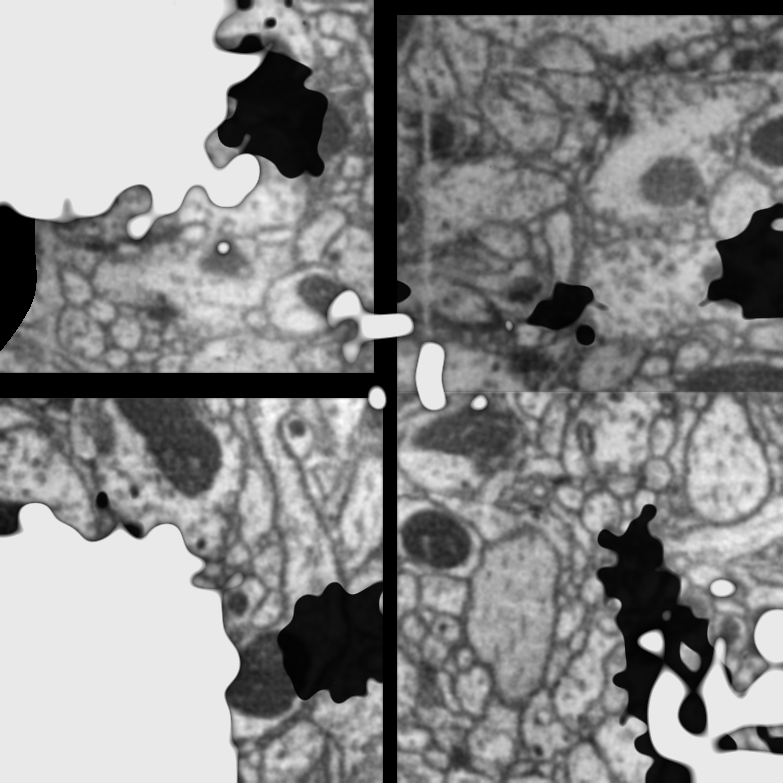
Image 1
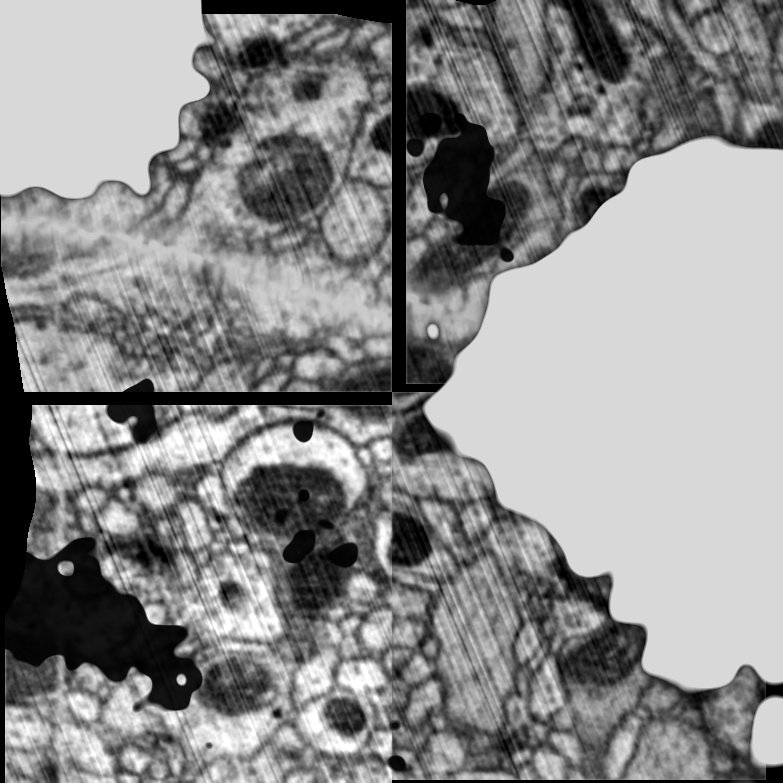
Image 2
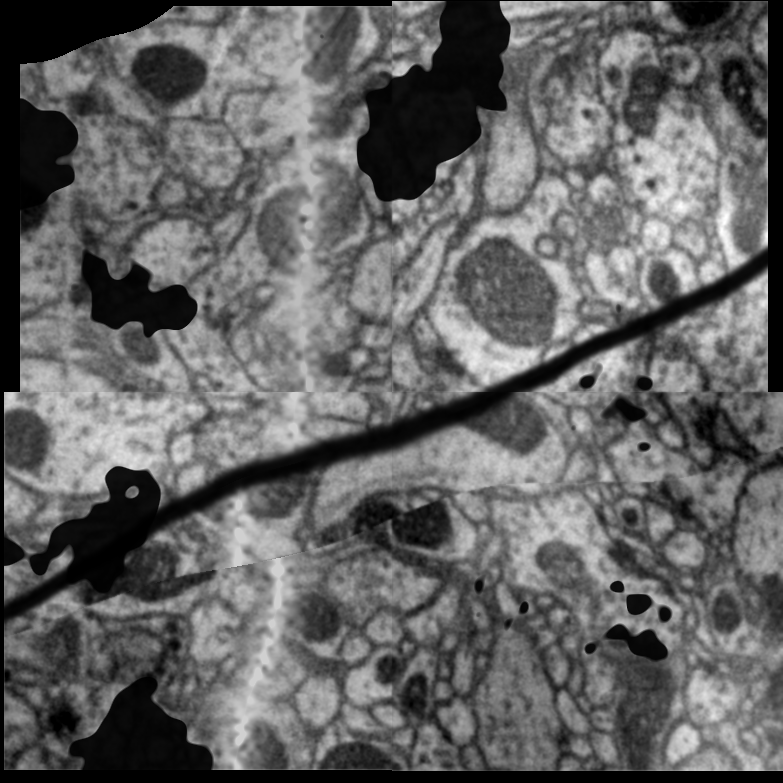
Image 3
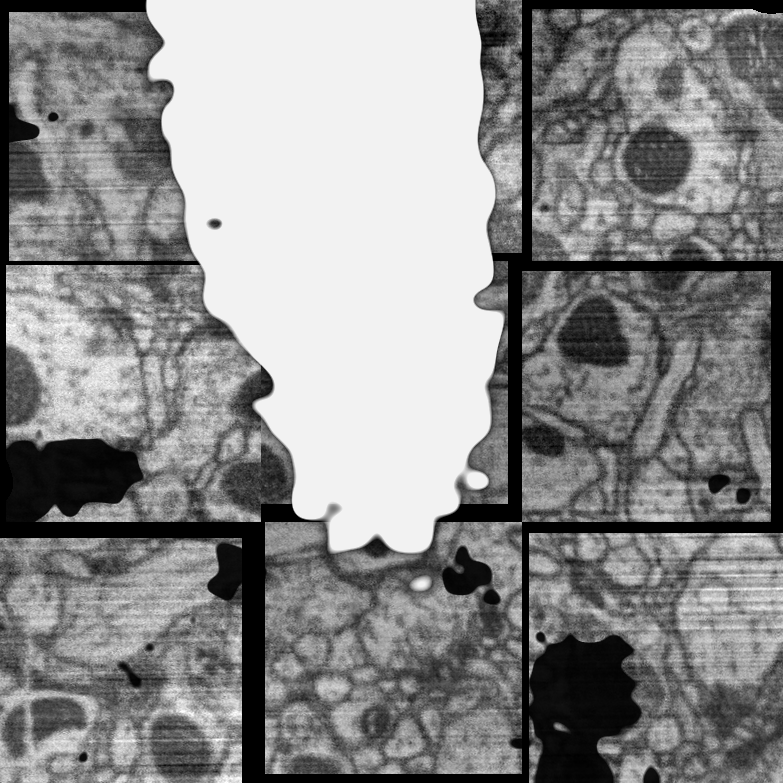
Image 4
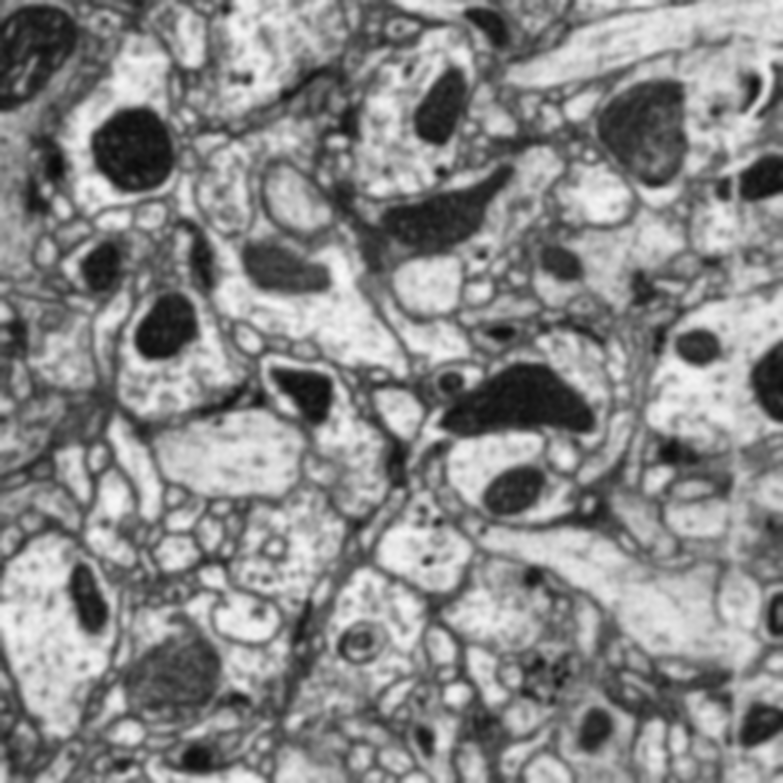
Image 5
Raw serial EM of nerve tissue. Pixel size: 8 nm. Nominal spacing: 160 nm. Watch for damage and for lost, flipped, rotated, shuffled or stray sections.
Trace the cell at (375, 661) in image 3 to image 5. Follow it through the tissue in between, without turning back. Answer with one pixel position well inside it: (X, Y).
(440, 647)

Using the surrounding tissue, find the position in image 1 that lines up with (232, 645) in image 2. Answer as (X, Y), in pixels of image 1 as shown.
(218, 220)

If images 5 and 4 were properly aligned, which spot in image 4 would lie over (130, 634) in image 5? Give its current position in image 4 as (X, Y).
(659, 644)

